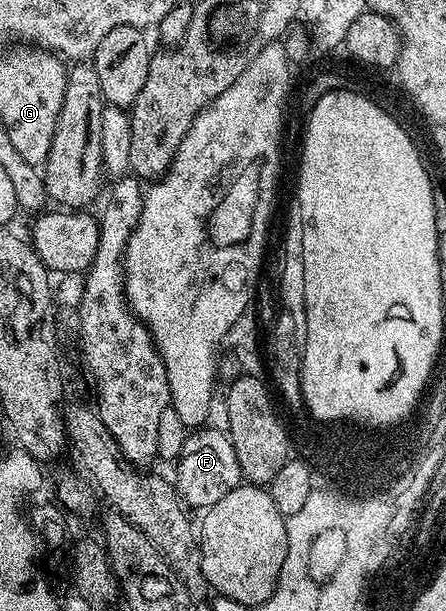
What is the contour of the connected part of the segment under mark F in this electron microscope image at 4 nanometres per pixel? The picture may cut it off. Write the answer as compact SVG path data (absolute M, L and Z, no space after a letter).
M200 428L186 436L177 465L179 467L175 489L184 504L190 508L208 509L220 498L225 497L231 489L239 487L243 481L233 442L224 430L211 428Z

